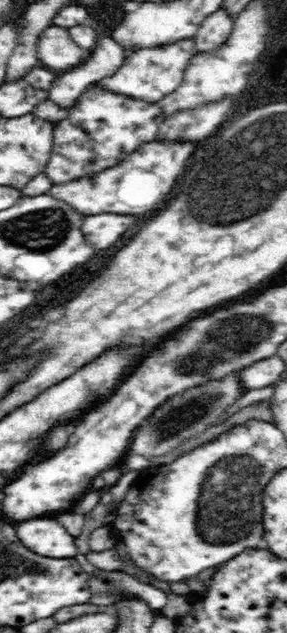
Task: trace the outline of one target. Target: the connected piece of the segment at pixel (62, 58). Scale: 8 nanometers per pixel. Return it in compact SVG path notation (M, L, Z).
M52 25L40 33L39 42L37 43L37 57L39 66L42 68L46 68L56 74L64 73L66 70L74 69L84 63L89 55L90 51L80 47L70 37L68 28Z

